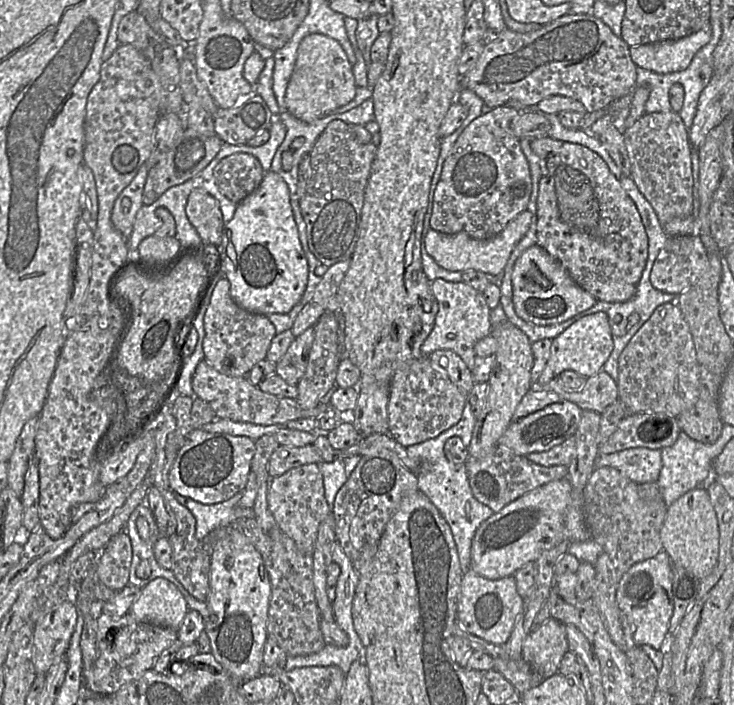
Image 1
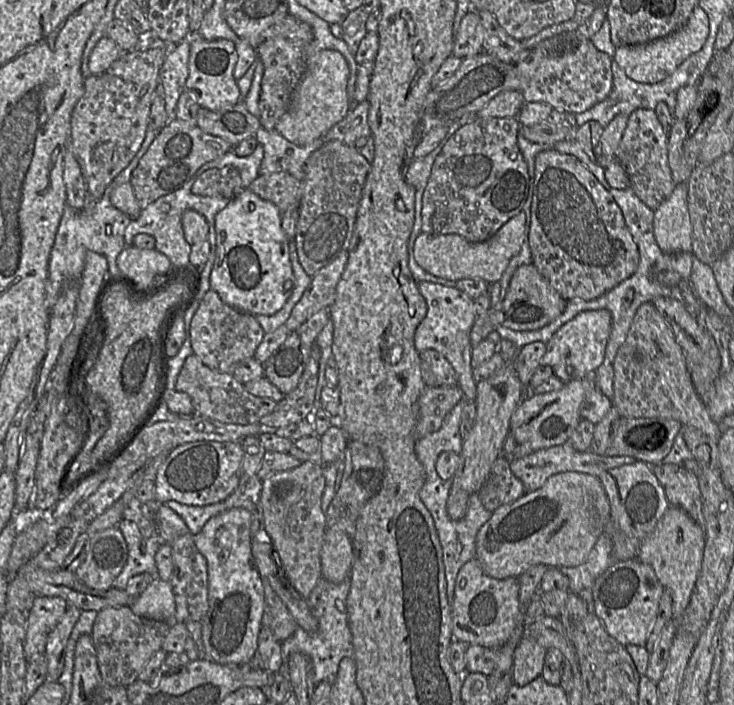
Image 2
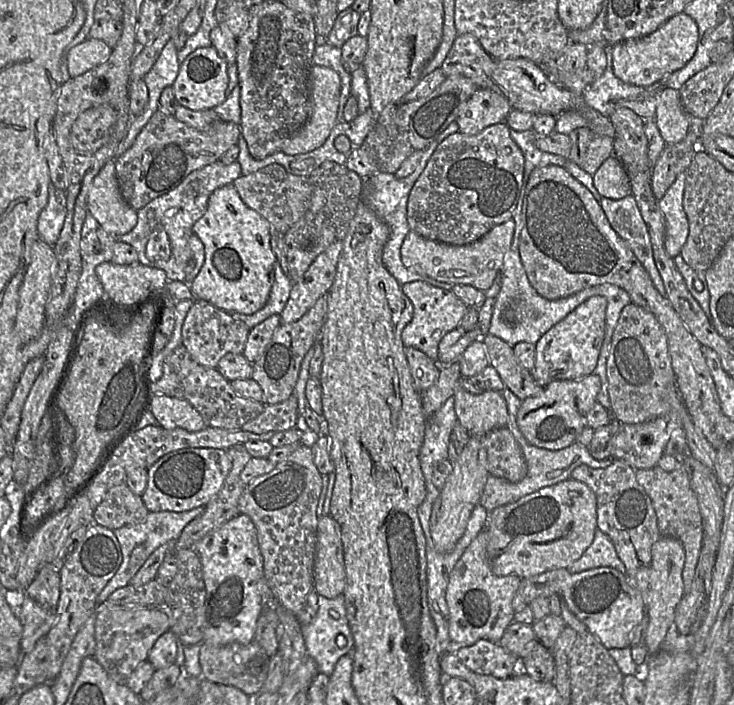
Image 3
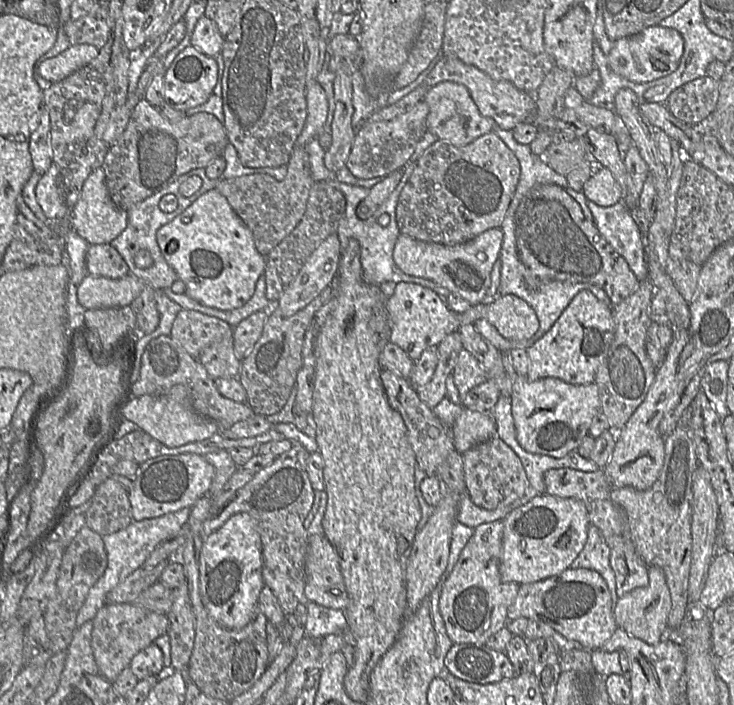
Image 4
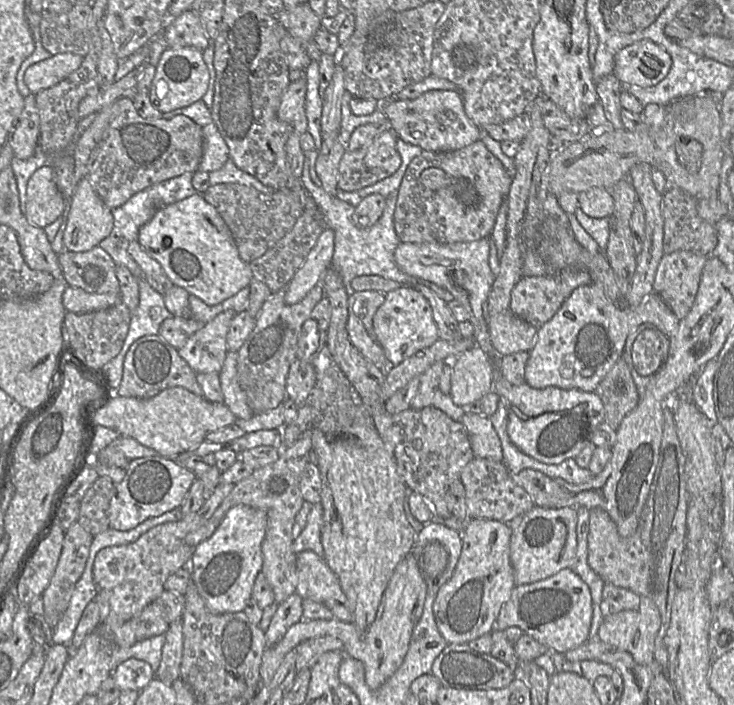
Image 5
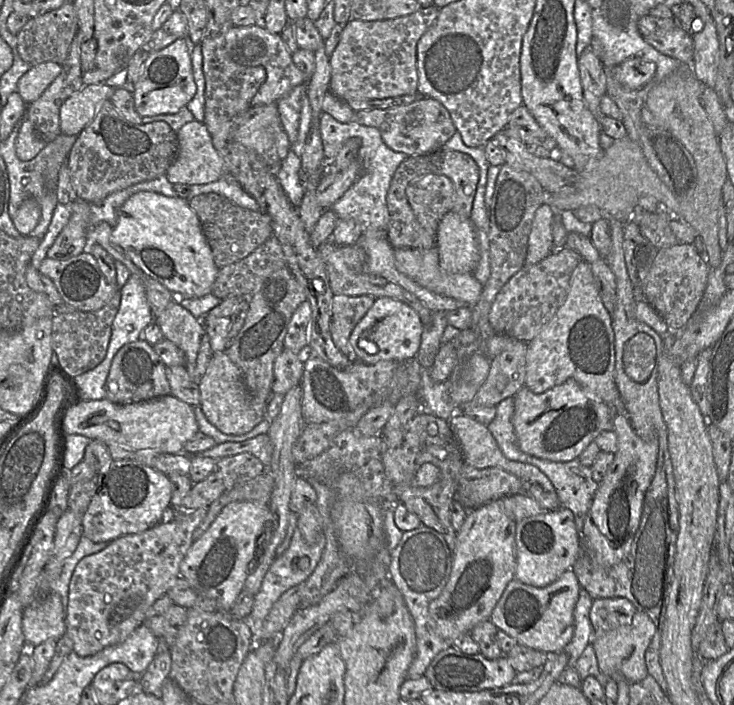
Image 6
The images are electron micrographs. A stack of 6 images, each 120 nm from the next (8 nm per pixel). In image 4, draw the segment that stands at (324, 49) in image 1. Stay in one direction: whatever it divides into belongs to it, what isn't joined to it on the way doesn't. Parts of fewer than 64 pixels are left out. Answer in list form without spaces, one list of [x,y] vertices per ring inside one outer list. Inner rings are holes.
[[[317,80],[311,81],[310,84],[308,84],[306,99],[306,123],[302,133],[295,142],[295,145],[304,147],[322,133],[329,111],[326,92]]]

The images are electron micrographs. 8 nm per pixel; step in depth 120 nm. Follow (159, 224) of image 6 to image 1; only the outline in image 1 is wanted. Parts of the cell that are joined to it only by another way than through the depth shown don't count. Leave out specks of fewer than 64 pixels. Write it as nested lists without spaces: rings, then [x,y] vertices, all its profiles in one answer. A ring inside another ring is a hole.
[[[268,171],[258,188],[237,204],[233,218],[225,224],[220,245],[225,253],[222,278],[230,282],[230,295],[242,308],[262,315],[288,313],[302,298],[308,283],[309,266],[304,253],[285,180]]]

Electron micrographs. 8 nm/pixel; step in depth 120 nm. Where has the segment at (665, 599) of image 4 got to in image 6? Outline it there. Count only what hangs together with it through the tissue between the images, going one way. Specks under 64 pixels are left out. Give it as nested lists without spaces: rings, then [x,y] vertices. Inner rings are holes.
[[[635,612],[630,624],[604,634],[594,635],[591,645],[594,648],[601,673],[616,681],[624,678],[630,684],[643,680],[647,675],[645,652],[656,631],[656,625],[643,612]]]

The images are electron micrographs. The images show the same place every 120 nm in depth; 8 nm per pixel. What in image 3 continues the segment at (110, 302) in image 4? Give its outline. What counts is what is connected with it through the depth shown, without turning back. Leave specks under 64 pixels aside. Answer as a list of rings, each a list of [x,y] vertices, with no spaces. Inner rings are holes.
[[[103,262],[95,272],[104,296],[122,304],[131,304],[152,292],[164,290],[168,281],[164,270],[141,263],[118,265]]]

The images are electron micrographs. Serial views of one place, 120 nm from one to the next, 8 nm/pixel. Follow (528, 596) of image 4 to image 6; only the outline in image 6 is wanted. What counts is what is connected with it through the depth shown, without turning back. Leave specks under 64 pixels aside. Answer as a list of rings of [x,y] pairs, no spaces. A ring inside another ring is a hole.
[[[565,571],[555,582],[537,588],[513,579],[506,586],[489,620],[517,644],[546,654],[563,652],[574,634],[574,610],[581,586],[574,571]]]

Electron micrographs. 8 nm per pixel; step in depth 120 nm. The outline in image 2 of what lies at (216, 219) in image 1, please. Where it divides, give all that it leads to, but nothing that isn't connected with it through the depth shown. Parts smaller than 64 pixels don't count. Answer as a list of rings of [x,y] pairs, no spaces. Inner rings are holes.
[[[189,209],[182,215],[182,225],[185,239],[191,245],[190,266],[202,268],[211,251],[209,224],[202,214]]]

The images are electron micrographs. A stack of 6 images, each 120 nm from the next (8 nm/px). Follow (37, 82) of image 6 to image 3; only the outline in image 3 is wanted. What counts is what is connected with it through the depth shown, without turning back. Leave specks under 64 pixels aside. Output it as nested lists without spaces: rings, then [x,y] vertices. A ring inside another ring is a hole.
[[[87,39],[67,51],[65,65],[71,78],[83,75],[89,70],[105,63],[113,48],[97,39]]]

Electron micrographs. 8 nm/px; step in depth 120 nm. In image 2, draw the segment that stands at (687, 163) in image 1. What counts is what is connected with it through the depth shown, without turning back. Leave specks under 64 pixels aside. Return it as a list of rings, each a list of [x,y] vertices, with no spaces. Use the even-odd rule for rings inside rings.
[[[634,110],[628,115],[627,126],[616,152],[616,158],[628,175],[630,187],[653,211],[669,198],[676,186],[668,164],[668,133],[659,122],[655,110]]]

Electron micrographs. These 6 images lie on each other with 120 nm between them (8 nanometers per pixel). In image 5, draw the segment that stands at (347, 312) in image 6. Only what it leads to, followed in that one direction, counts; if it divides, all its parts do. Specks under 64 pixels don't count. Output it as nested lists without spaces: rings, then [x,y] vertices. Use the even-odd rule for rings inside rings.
[[[359,291],[349,294],[347,332],[352,345],[366,359],[381,368],[389,368],[381,345],[373,334],[373,317],[383,304],[385,295],[378,291]]]

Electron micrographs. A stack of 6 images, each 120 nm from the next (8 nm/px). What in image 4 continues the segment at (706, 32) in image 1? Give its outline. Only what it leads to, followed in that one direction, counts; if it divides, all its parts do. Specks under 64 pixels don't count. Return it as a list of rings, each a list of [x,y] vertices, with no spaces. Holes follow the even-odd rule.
[[[656,24],[638,34],[617,40],[608,55],[608,65],[614,73],[632,82],[647,83],[676,71],[683,51],[681,34],[676,29]]]

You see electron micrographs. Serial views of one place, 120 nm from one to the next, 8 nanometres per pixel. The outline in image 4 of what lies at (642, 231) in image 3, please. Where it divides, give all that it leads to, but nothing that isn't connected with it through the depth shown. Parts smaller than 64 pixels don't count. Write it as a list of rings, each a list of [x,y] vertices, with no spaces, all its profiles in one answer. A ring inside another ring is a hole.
[[[588,201],[600,234],[627,261],[638,280],[649,278],[645,257],[645,235],[640,232],[632,212],[623,201],[602,207]]]

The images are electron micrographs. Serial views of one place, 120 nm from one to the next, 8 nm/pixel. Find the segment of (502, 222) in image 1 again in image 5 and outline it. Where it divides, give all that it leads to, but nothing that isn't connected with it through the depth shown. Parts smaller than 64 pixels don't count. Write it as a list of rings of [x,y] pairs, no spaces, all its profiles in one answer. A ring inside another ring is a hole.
[[[482,140],[455,151],[423,151],[411,160],[398,188],[394,229],[400,242],[455,244],[489,237],[512,176]],[[430,168],[440,169],[447,176],[447,184],[438,191],[421,184],[422,172]]]

